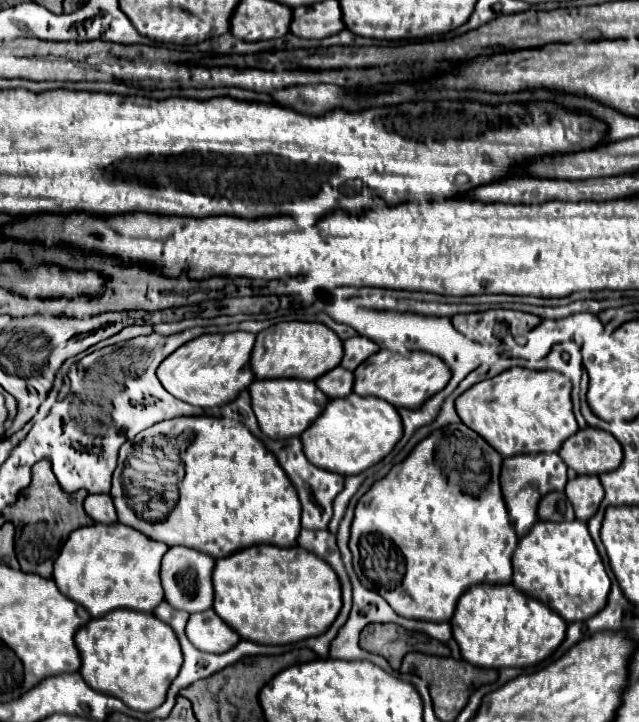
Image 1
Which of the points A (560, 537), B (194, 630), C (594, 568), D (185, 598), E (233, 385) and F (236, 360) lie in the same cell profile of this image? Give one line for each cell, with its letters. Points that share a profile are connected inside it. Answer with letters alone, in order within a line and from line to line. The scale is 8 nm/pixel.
A C
B
D
E F

